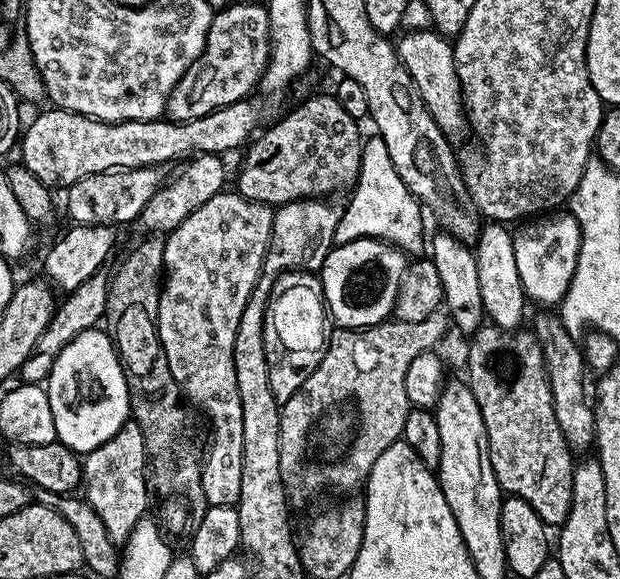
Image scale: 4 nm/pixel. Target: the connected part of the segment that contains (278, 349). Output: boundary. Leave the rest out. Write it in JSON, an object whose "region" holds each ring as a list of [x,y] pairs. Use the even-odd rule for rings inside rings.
{"region":[[[289,270],[275,280],[263,317],[265,360],[269,364],[269,388],[280,404],[287,402],[293,392],[309,380],[316,364],[323,359],[329,341],[329,315],[323,300],[320,275],[305,270]]]}

